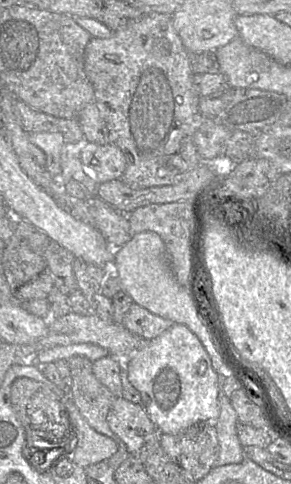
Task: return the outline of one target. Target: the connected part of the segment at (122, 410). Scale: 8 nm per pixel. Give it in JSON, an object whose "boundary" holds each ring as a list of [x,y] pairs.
{"boundary":[[[123,397],[114,398],[107,415],[107,423],[112,432],[124,442],[130,454],[135,454],[142,447],[148,435],[159,433],[142,404],[135,404]]]}

